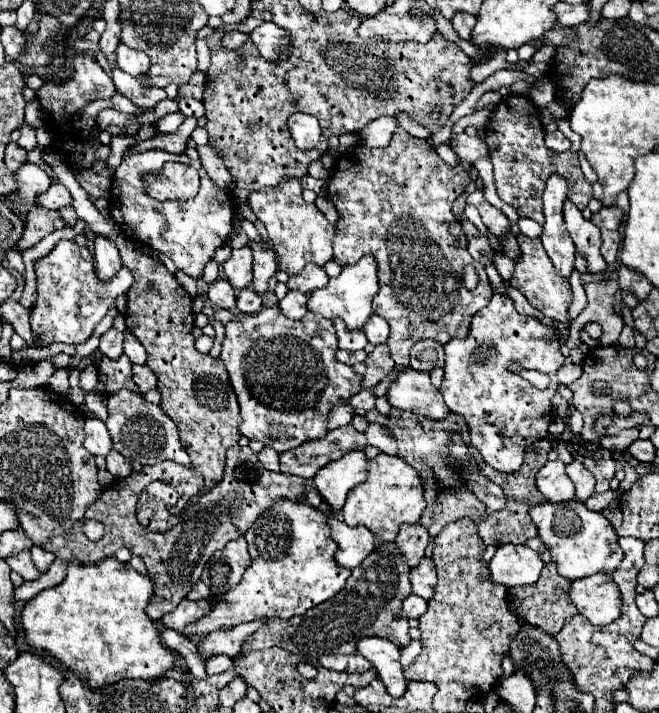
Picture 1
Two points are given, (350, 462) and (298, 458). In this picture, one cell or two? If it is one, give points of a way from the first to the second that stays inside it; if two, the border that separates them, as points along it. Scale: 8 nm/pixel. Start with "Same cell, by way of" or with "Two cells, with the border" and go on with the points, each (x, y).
Two cells, with the border (312, 480), (322, 468), (326, 467), (326, 464), (339, 460), (346, 452), (365, 448)

